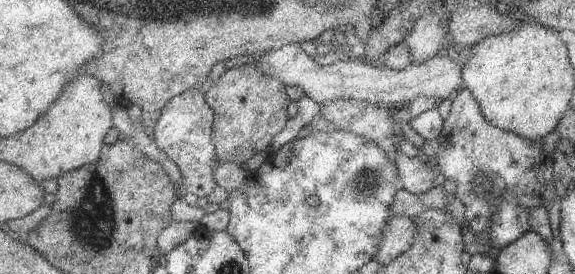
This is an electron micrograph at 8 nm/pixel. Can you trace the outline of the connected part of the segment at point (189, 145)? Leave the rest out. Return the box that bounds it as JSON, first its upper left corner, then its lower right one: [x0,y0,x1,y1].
[153,89,220,198]

